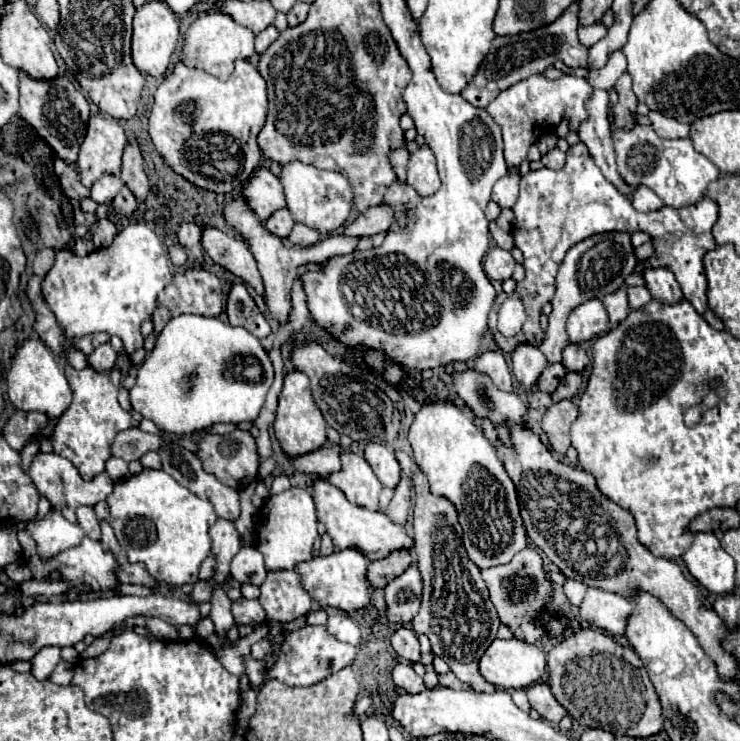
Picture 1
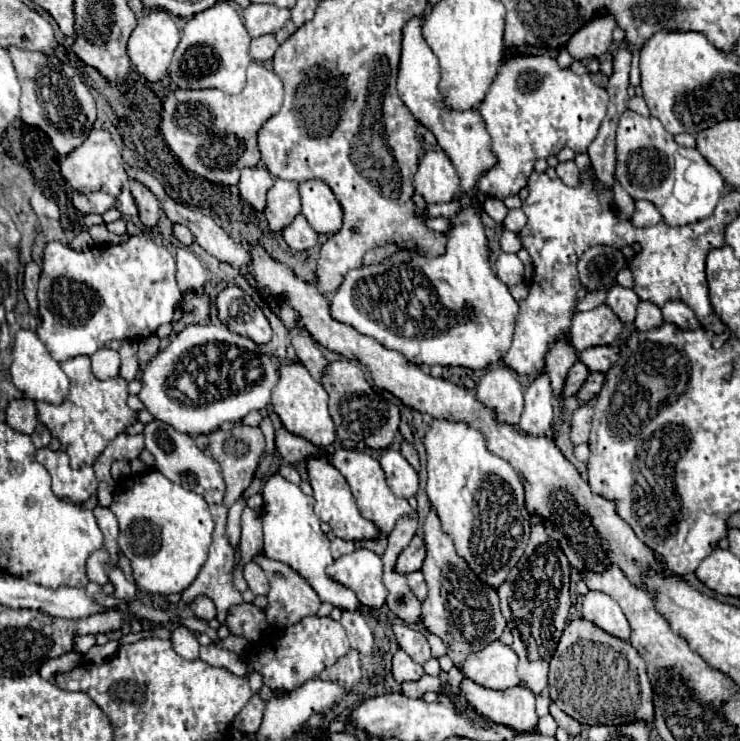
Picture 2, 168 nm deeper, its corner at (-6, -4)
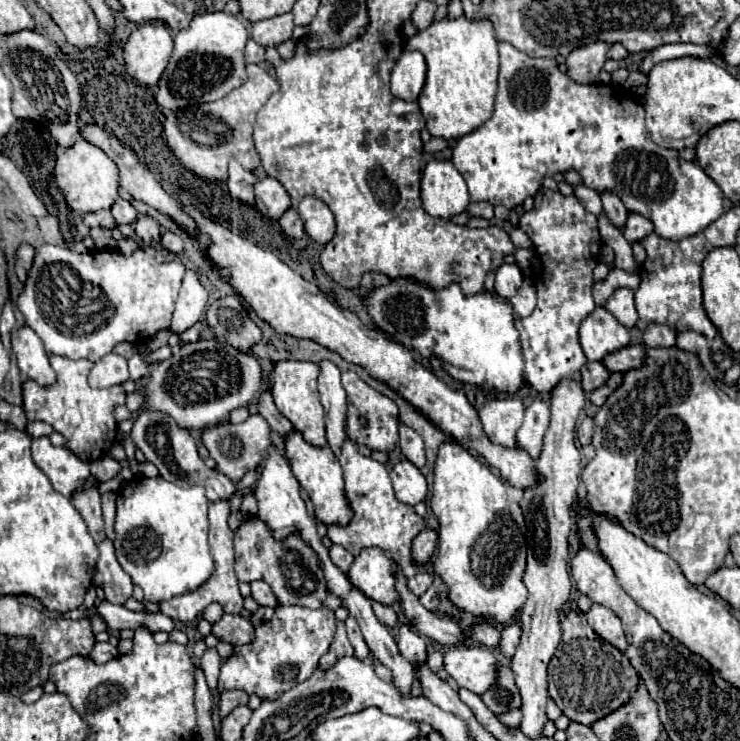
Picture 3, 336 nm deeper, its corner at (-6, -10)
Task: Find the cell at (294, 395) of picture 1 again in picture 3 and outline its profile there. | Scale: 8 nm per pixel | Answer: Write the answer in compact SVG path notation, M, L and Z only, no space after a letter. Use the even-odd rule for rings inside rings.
M277 362L273 368L273 400L279 408L279 412L291 420L295 430L303 434L303 438L313 444L313 446L327 446L325 438L325 410L319 402L319 392L317 392L317 376L319 376L319 366L315 362Z

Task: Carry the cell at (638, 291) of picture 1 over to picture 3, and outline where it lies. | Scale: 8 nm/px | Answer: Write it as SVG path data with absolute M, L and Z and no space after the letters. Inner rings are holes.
M649 324L643 332L643 342L649 348L671 348L675 346L677 334L665 324Z

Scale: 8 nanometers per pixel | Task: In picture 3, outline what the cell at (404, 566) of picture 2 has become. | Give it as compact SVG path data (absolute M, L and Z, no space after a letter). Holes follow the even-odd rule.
M421 530L417 534L417 538L413 540L413 560L415 562L429 562L429 558L433 556L433 550L437 546L439 534L437 530Z

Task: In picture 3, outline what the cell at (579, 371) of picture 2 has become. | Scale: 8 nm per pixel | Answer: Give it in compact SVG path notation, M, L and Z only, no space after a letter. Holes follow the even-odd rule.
M587 362L583 368L581 368L581 384L583 384L583 390L587 394L591 394L595 388L603 386L609 378L609 370L605 368L603 362Z

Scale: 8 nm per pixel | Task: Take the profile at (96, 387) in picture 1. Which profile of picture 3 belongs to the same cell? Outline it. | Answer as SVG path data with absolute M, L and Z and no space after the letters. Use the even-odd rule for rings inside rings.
M51 354L49 362L57 374L55 384L41 386L35 380L23 382L23 410L27 414L27 420L41 420L51 424L55 432L61 432L67 438L67 448L85 462L95 462L97 458L107 456L117 436L117 424L111 410L117 404L125 404L123 388L91 388L87 384L87 374L91 370L89 360L69 360L65 356Z

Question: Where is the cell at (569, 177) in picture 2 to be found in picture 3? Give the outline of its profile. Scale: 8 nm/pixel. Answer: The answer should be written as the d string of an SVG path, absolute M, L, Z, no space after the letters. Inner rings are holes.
M585 184L575 186L573 190L575 190L577 200L585 206L585 210L589 210L589 212L591 212L591 214L595 214L595 216L599 216L599 214L603 212L603 206L601 206L601 196L599 196L595 190L587 188Z

